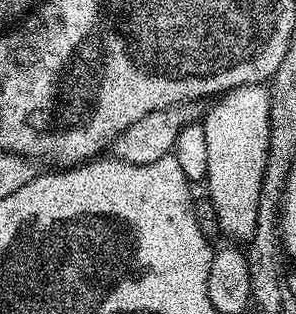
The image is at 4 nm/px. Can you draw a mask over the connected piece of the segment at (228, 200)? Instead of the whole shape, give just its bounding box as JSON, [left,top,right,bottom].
[204,84,270,243]

